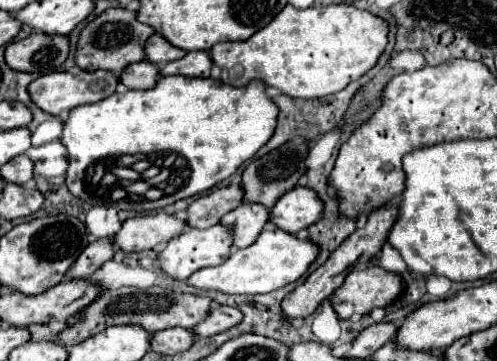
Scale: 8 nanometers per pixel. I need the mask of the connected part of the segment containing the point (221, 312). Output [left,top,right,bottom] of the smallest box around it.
[193,305,243,337]

